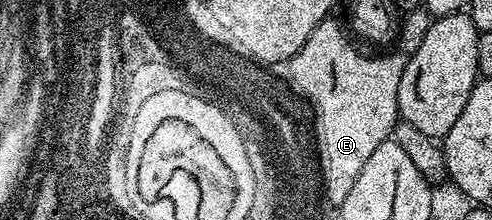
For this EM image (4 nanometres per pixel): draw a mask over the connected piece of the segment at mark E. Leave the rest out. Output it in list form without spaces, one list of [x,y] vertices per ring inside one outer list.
[[[334,17],[323,19],[313,32],[309,32],[309,40],[301,44],[301,48],[293,57],[287,59],[285,71],[291,85],[303,90],[308,102],[313,104],[315,113],[315,128],[313,147],[319,162],[319,173],[322,179],[322,189],[326,201],[338,204],[349,196],[357,176],[361,176],[361,168],[381,148],[383,142],[392,137],[399,117],[399,85],[401,76],[407,67],[407,58],[402,53],[383,54],[380,58],[370,58],[362,54],[349,39],[343,35],[343,30],[334,22]]]

